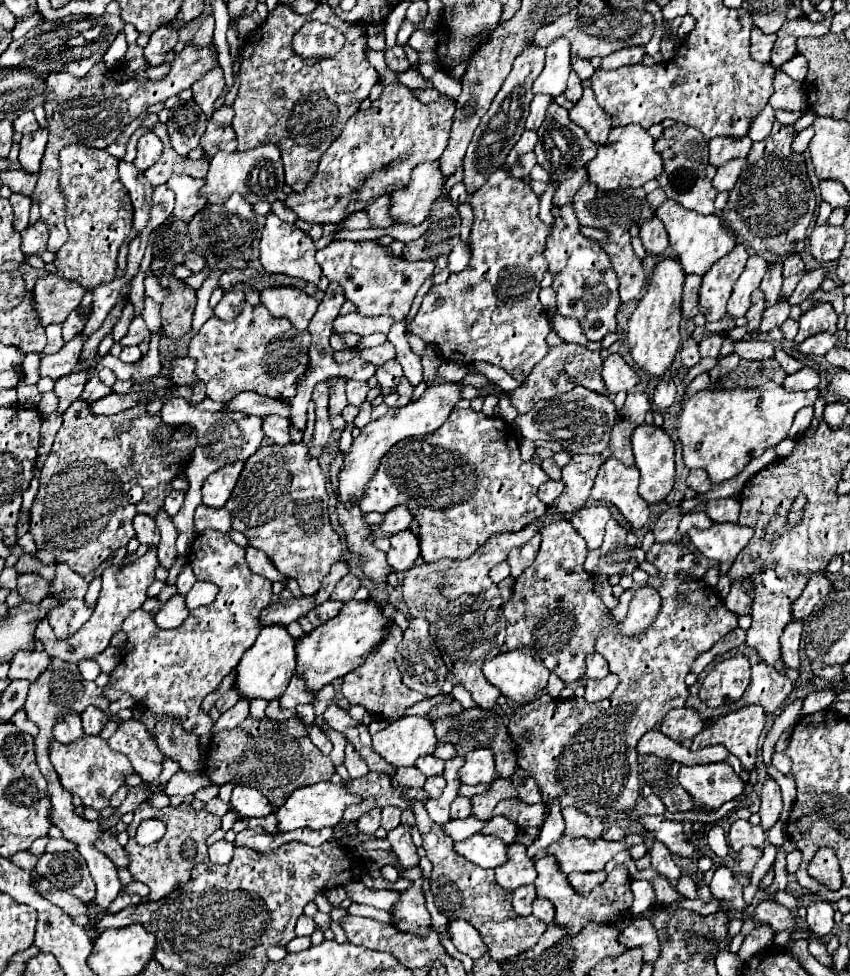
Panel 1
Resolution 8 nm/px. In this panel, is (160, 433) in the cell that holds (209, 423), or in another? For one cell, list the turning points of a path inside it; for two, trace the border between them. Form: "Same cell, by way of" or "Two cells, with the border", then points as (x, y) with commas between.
Two cells, with the border (185, 470), (185, 467), (189, 465), (189, 461), (191, 461), (191, 453), (195, 451), (195, 447), (197, 446), (197, 429), (192, 428)

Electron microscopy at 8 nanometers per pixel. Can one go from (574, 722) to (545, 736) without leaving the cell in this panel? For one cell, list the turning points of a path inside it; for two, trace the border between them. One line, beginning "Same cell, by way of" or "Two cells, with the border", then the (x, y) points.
Same cell, by way of (550, 738)

